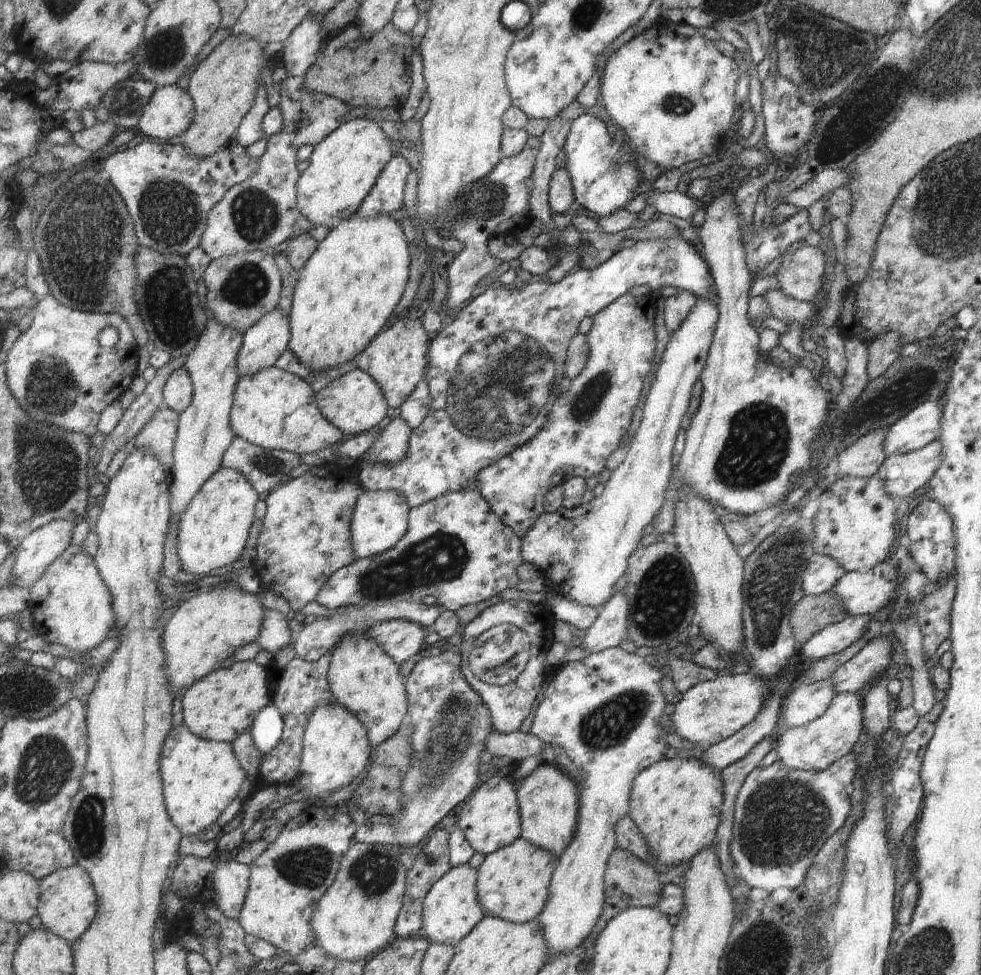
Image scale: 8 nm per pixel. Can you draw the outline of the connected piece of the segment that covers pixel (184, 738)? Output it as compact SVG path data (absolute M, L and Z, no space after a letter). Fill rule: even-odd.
M184 722L169 734L165 756L160 760L165 802L169 814L183 835L199 836L201 830L217 824L224 810L237 799L248 772L240 763L232 742L197 736Z

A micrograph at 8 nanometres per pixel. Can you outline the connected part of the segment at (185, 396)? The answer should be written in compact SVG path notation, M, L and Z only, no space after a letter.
M185 366L174 370L169 375L163 393L164 402L178 413L182 413L191 406L194 399L194 384Z

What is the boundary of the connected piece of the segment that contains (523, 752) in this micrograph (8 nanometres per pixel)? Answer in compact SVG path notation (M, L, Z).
M494 728L484 743L490 758L507 756L511 761L521 763L529 756L537 755L543 761L540 754L545 742L527 728L509 734L503 734Z

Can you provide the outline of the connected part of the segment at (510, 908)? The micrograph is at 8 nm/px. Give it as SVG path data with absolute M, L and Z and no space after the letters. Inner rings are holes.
M523 838L488 854L479 866L478 897L487 915L524 923L535 920L548 903L557 858L546 848Z

